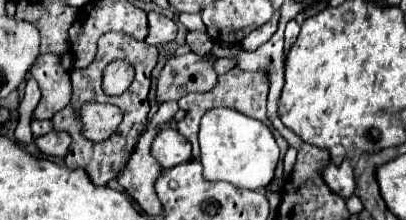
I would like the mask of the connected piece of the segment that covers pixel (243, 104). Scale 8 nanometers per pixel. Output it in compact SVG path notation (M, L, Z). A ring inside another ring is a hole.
M231 69L223 75L219 75L215 87L209 91L209 93L189 93L185 97L181 97L177 103L179 103L179 109L185 109L187 115L185 119L181 119L177 123L177 129L179 133L183 133L191 143L193 143L193 157L197 159L199 157L199 145L197 145L197 131L199 131L199 119L203 117L203 113L211 107L231 107L231 109L237 109L241 113L245 113L247 117L253 117L253 119L259 119L263 121L265 125L271 127L267 115L265 115L265 103L267 103L267 91L269 91L269 83L265 79L263 73L245 73L241 69Z

